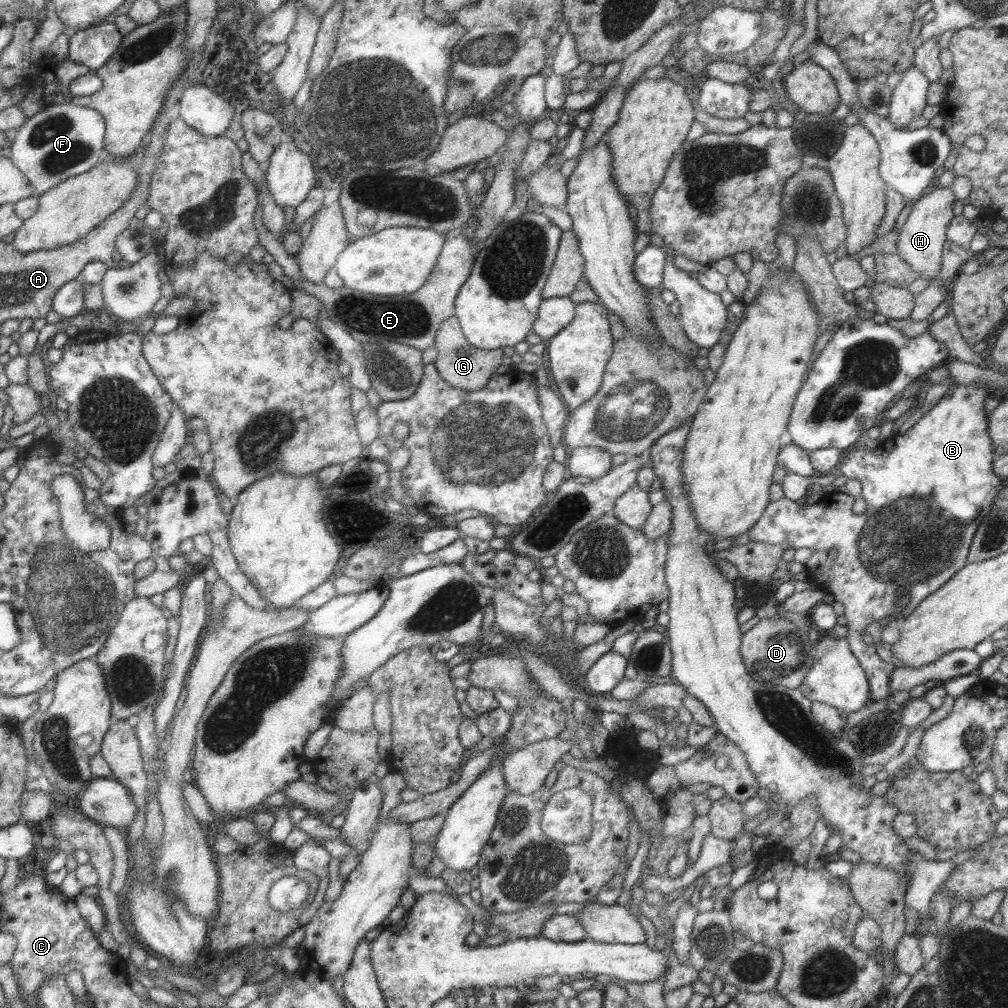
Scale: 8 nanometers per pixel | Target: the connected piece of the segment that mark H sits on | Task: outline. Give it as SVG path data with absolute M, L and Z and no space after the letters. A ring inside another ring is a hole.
M933 187L928 189L919 199L915 200L905 223L898 233L897 254L914 271L917 271L919 278L933 280L940 271L941 246L945 240L945 229L952 217L953 202L955 196L951 187Z

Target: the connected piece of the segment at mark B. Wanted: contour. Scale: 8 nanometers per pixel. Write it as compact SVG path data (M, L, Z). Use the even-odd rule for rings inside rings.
M956 384L904 434L894 432L875 450L867 449L862 441L857 442L854 449L846 450L836 469L840 476L856 479L861 483L861 497L867 504L865 513L853 514L851 507L854 505L854 498L830 488L824 492L820 502L812 506L797 506L787 498L769 502L759 520L746 532L750 541L777 546L785 544L785 547L793 550L813 550L804 564L802 577L814 583L815 589L829 593L844 606L844 617L847 620L845 640L864 670L871 700L875 704L882 704L889 696L887 683L895 666L893 662L886 663L879 659L875 647L867 636L863 636L865 627L883 618L895 618L897 621L907 618L920 600L951 578L947 568L951 566L958 549L963 548L961 552L965 552L965 548L969 549L969 542L979 527L980 518L987 515L993 499L1005 486L1005 481L992 471L995 455L987 430L988 415L983 409L985 398L994 394L996 393L987 385ZM832 549L836 550L836 556L829 559L828 552ZM903 595L908 596L910 603L899 608L894 605L894 601Z

